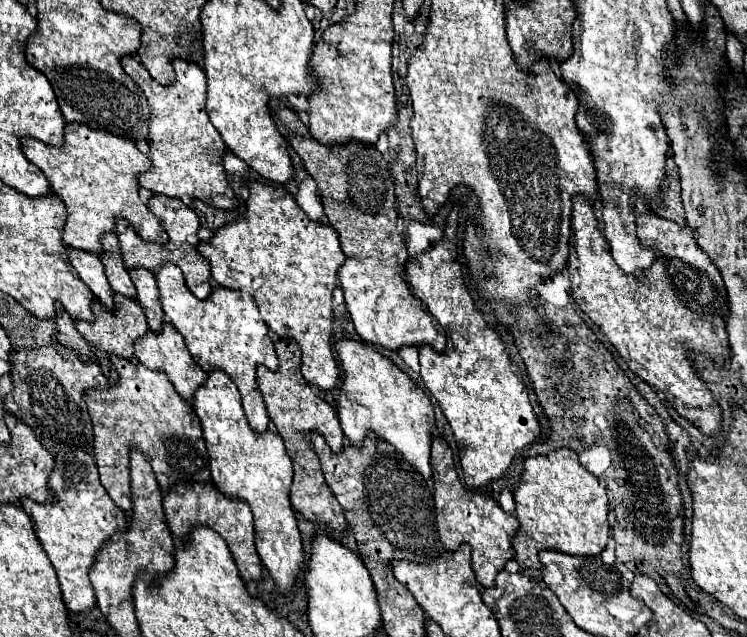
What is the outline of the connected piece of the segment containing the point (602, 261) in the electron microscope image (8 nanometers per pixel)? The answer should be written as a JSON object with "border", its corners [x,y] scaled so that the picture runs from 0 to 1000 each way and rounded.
{"border":[[[771,306],[766,309],[766,369],[763,369],[763,397],[760,397],[760,425],[763,425],[763,451],[766,466],[771,479],[787,491],[787,498],[809,520],[809,526],[817,532],[817,538],[827,548],[833,564],[841,570],[841,576],[859,592],[867,604],[873,604],[878,614],[886,614],[892,626],[900,633],[900,639],[908,645],[908,651],[924,658],[942,683],[956,683],[964,673],[964,642],[948,614],[945,601],[932,589],[926,567],[921,564],[924,551],[937,551],[959,567],[969,567],[977,554],[975,545],[975,523],[972,523],[972,495],[975,495],[975,460],[969,451],[969,441],[950,410],[950,403],[932,385],[929,372],[921,359],[908,356],[905,350],[881,341],[876,331],[865,325],[859,312],[849,319],[849,334],[854,347],[854,378],[857,385],[873,391],[878,388],[878,410],[873,413],[873,422],[862,429],[862,441],[851,441],[851,435],[835,429],[819,407],[814,378],[806,369],[801,356],[801,344],[795,338],[793,322],[784,316],[784,309]]]}

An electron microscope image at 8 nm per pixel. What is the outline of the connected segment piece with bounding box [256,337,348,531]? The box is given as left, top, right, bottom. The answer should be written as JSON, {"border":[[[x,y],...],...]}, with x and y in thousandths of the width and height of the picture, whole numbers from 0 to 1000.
{"border":[[[388,529],[375,532],[367,542],[369,554],[372,554],[372,582],[361,582],[353,573],[345,573],[343,579],[343,598],[345,608],[351,614],[356,642],[361,658],[369,667],[369,677],[378,683],[383,708],[394,727],[394,755],[388,765],[388,786],[394,802],[404,805],[407,812],[412,812],[418,821],[423,821],[426,827],[439,827],[447,834],[461,834],[463,815],[458,805],[455,790],[450,786],[444,768],[436,761],[428,727],[426,727],[426,714],[420,711],[420,702],[415,695],[415,680],[426,677],[428,683],[436,686],[436,692],[444,699],[447,708],[458,705],[458,689],[461,680],[455,673],[450,645],[444,642],[444,636],[439,636],[407,595],[402,586],[402,548],[396,542],[396,535],[391,535]]]}

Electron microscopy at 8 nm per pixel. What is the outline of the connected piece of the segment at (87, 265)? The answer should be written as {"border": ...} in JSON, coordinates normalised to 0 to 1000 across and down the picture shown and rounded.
{"border":[[[91,388],[91,403],[94,403],[94,416],[104,429],[104,435],[150,488],[150,482],[153,482],[150,454],[139,432],[139,419],[134,416],[134,403],[126,397],[112,397],[107,391],[96,391],[96,388]]]}

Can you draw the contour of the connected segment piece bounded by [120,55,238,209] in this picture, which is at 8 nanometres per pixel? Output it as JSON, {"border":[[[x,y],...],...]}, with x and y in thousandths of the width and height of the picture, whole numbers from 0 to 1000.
{"border":[[[169,86],[161,96],[163,96],[163,108],[169,111],[169,118],[174,118],[182,127],[182,133],[193,143],[195,159],[201,165],[198,228],[201,228],[203,262],[185,278],[187,294],[201,297],[203,303],[225,306],[225,309],[254,306],[254,309],[262,309],[262,312],[268,312],[268,316],[273,316],[284,325],[292,325],[292,328],[308,328],[308,325],[313,328],[319,319],[316,319],[316,309],[313,309],[311,297],[305,294],[303,268],[300,268],[300,259],[297,259],[297,243],[303,237],[303,228],[300,228],[295,209],[281,193],[276,174],[273,174],[273,168],[276,168],[276,121],[273,121],[273,111],[262,99],[254,99],[254,96],[241,93],[241,89],[230,89],[233,111],[236,111],[236,127],[228,130],[228,133],[214,133],[212,127],[206,127],[201,121],[201,115],[195,115],[193,102],[187,96],[182,96],[182,89]]]}

